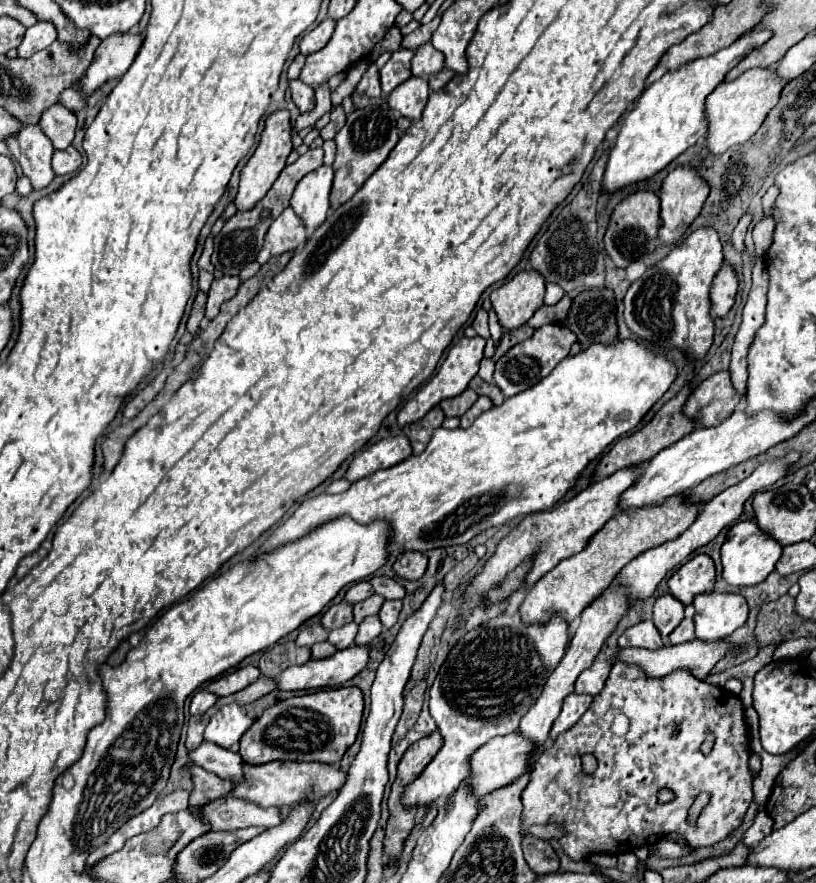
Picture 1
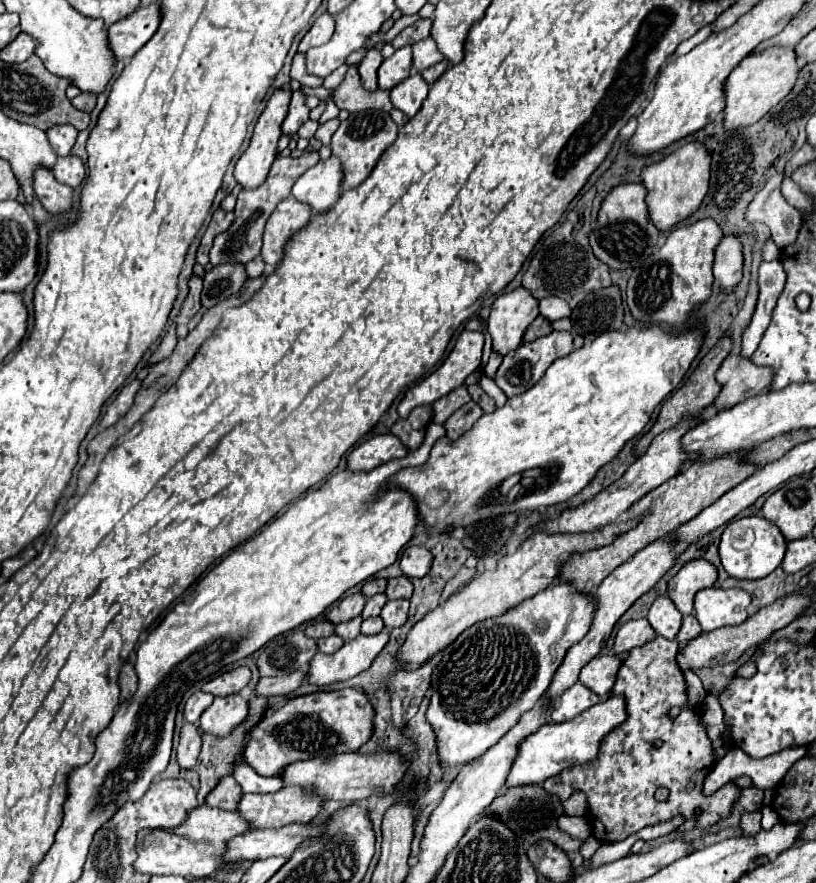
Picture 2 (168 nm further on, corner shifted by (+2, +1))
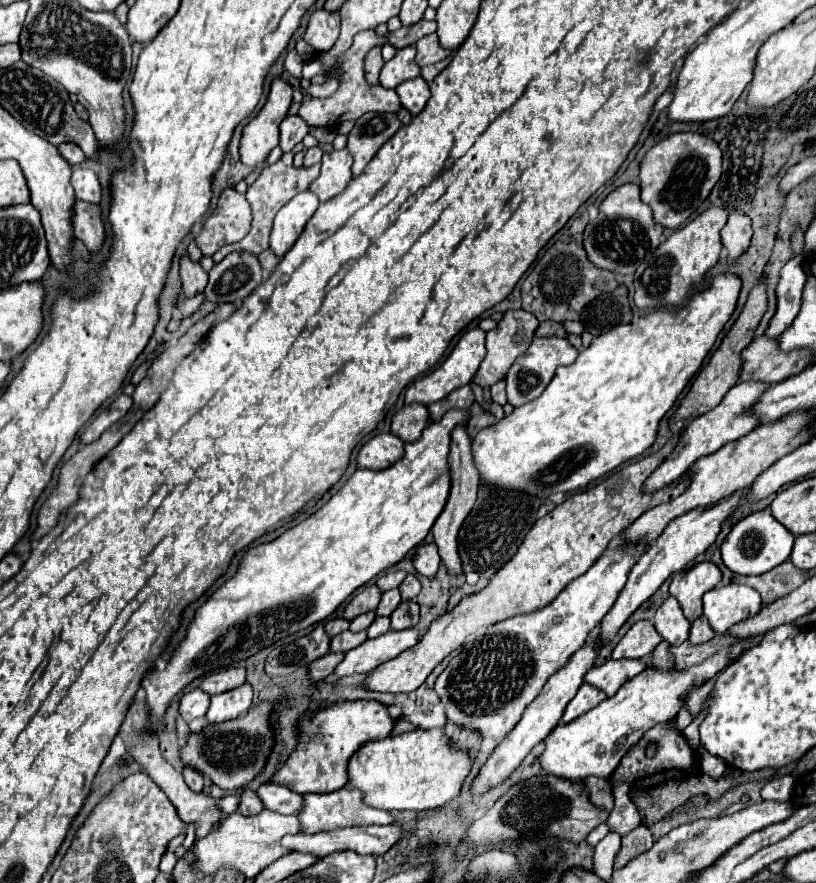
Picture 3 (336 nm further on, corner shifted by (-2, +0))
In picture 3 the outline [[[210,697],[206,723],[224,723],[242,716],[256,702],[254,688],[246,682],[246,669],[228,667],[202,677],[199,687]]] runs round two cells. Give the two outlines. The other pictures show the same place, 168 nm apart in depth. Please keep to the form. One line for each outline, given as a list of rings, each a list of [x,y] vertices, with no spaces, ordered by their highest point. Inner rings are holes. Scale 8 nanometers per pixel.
[[[228,667],[228,669],[222,669],[222,671],[210,673],[202,677],[198,688],[201,688],[202,692],[206,692],[210,697],[238,688],[245,682],[245,668]]]
[[[245,682],[238,688],[210,696],[210,706],[205,714],[206,723],[224,723],[235,720],[249,711],[255,703],[254,688]]]

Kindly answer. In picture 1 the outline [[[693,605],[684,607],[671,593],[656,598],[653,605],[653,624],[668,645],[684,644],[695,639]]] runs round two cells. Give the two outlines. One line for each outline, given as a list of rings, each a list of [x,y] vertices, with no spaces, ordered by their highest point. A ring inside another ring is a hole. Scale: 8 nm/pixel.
[[[668,593],[656,598],[652,613],[653,624],[667,643],[669,634],[683,620],[684,605],[677,598],[674,598],[671,593]]]
[[[688,605],[684,607],[684,617],[679,626],[675,627],[673,632],[669,634],[668,645],[684,644],[684,642],[689,642],[691,639],[695,639],[695,625],[694,625],[694,615],[695,609],[693,605]]]

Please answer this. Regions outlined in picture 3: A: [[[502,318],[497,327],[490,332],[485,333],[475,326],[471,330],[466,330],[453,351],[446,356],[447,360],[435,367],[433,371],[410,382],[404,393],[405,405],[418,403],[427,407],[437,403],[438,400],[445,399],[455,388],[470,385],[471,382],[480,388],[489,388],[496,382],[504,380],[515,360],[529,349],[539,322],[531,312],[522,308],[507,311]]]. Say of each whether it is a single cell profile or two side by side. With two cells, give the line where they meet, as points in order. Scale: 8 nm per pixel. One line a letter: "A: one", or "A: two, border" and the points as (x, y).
A: two, border (486, 333), (485, 355), (471, 381)

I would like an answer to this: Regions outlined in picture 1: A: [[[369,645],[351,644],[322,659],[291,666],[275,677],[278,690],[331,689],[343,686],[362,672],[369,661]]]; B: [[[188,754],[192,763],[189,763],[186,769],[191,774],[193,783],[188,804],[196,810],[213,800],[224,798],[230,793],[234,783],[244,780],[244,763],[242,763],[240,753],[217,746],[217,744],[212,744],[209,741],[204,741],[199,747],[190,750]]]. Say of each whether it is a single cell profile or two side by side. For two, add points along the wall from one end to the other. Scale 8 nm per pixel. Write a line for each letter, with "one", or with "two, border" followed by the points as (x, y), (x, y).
A: one
B: two, border (192, 763), (196, 763), (220, 777), (229, 779), (233, 783)

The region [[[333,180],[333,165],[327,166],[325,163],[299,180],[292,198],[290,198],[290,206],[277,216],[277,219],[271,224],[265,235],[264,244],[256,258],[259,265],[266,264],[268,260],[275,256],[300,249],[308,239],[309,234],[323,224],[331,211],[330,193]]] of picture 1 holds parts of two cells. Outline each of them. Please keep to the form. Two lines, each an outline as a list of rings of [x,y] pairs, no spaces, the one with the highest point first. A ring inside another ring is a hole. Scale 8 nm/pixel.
[[[325,163],[299,180],[290,198],[290,206],[311,234],[323,224],[331,211],[330,193],[334,180],[334,169]]]
[[[291,206],[285,208],[269,227],[256,261],[259,265],[286,252],[300,249],[309,237],[307,228]]]

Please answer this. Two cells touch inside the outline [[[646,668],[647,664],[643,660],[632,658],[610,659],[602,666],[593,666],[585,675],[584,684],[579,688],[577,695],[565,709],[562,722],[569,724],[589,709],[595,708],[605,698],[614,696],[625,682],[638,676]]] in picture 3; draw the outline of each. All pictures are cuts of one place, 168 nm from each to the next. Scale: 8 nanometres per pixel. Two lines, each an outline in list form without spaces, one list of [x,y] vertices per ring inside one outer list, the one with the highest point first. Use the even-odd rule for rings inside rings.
[[[624,658],[622,660],[610,659],[602,666],[593,666],[585,675],[584,683],[591,684],[603,690],[607,697],[614,696],[619,688],[634,676],[645,671],[647,664],[641,659]]]
[[[584,683],[579,688],[577,695],[569,702],[565,713],[563,713],[562,722],[569,724],[569,722],[576,720],[578,716],[585,714],[589,709],[595,708],[607,698],[607,694],[591,684]]]

